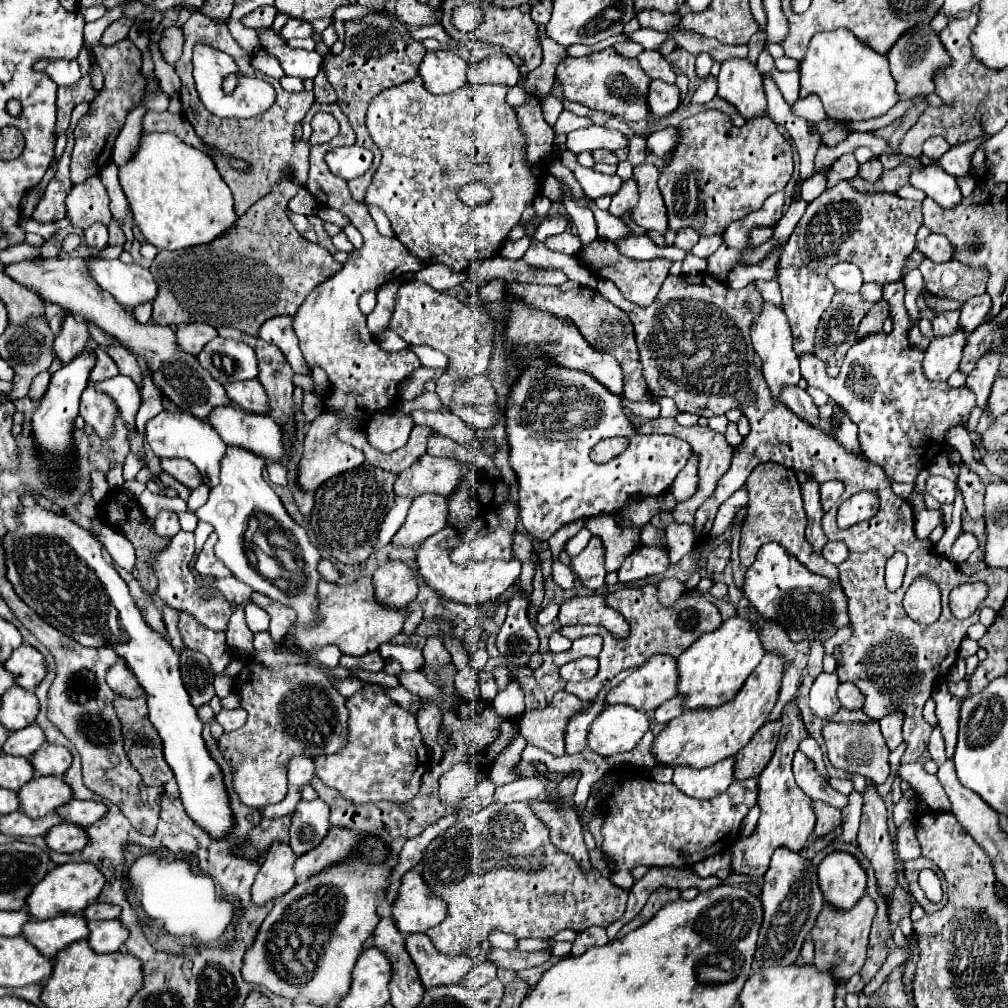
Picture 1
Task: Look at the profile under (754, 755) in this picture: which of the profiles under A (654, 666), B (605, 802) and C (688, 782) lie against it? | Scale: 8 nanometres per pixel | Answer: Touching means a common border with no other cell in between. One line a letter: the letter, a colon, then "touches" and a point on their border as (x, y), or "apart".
A: apart
B: touches (745, 778)
C: touches (734, 768)

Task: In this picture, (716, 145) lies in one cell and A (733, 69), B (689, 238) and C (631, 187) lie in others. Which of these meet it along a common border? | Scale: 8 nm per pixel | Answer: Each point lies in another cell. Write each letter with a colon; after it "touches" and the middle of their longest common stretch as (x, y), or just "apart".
A: touches (755, 117)
B: touches (692, 228)
C: apart

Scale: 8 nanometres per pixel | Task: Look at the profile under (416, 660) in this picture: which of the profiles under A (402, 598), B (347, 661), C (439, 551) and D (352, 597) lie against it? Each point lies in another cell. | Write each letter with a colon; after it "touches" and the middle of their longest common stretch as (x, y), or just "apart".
A: apart
B: touches (380, 655)
C: apart
D: touches (382, 643)

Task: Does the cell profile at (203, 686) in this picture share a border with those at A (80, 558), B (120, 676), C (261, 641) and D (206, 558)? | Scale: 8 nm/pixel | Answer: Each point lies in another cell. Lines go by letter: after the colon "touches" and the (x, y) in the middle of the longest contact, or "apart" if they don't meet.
A: touches (183, 682)
B: apart
C: apart
D: apart

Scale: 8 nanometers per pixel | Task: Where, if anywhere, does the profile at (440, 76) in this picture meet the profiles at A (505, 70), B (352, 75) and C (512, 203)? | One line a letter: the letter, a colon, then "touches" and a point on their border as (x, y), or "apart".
A: touches (466, 75)
B: touches (420, 63)
C: touches (438, 93)

